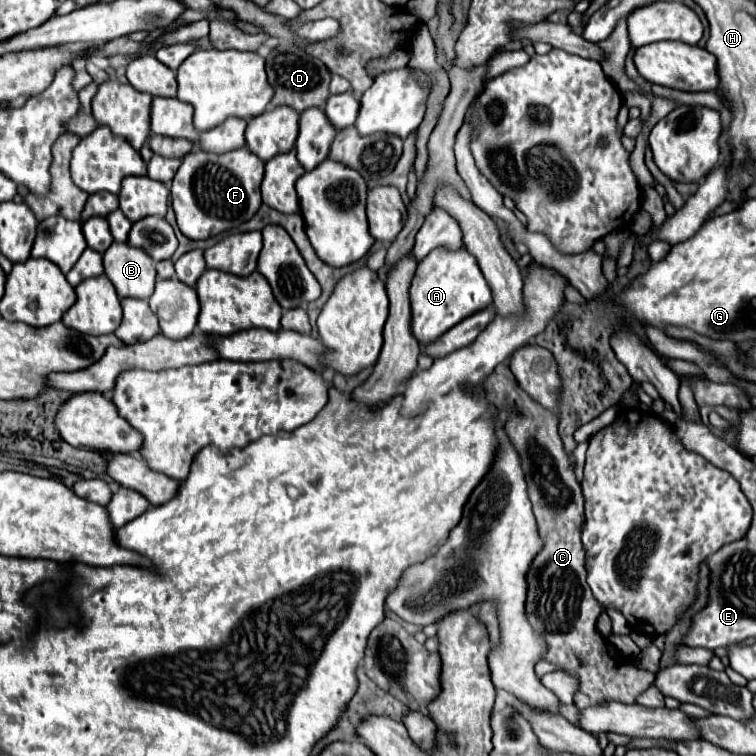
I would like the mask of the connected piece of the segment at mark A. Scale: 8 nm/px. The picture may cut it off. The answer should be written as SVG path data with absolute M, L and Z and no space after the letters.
M464 247L456 253L450 253L446 249L434 249L434 253L426 257L426 261L418 263L410 287L410 303L412 335L418 339L418 343L428 345L438 341L462 319L488 307L492 303L492 295L476 259Z

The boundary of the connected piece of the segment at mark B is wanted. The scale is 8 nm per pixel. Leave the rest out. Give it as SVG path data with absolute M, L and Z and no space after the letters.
M112 243L104 253L104 273L116 287L118 297L148 299L154 293L154 259L128 243Z

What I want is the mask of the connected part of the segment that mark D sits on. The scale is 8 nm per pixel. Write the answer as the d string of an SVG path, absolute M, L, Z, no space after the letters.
M280 43L276 49L270 51L266 57L266 73L268 81L274 87L272 105L288 105L296 113L302 113L310 107L322 107L328 99L328 83L330 83L330 71L318 57L310 57L304 49L296 45Z

